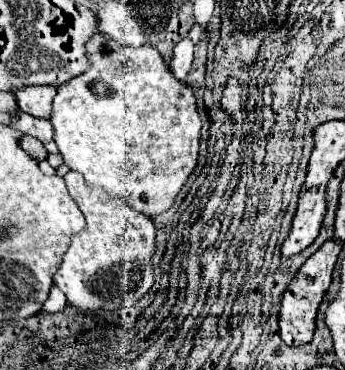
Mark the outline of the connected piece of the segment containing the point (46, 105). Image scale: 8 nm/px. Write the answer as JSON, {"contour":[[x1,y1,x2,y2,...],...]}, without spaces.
{"contour":[[24,86,16,92,16,100,26,114,32,114,36,118,50,118,54,94,54,86]]}

